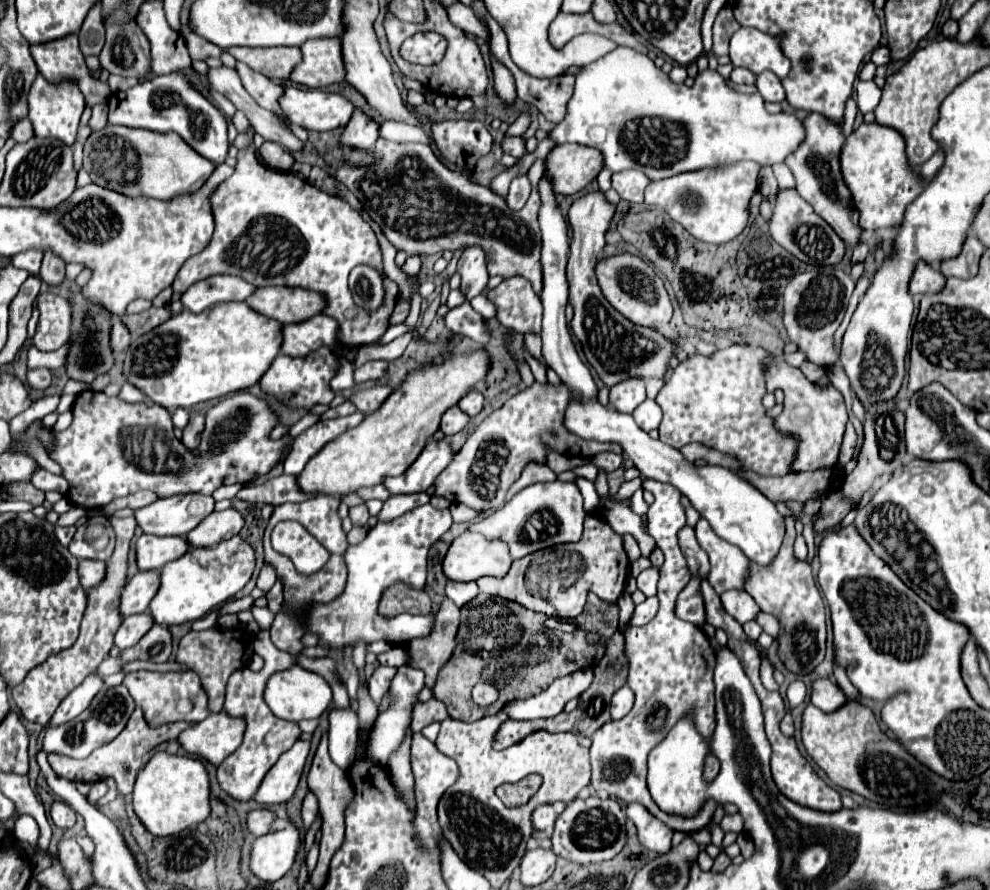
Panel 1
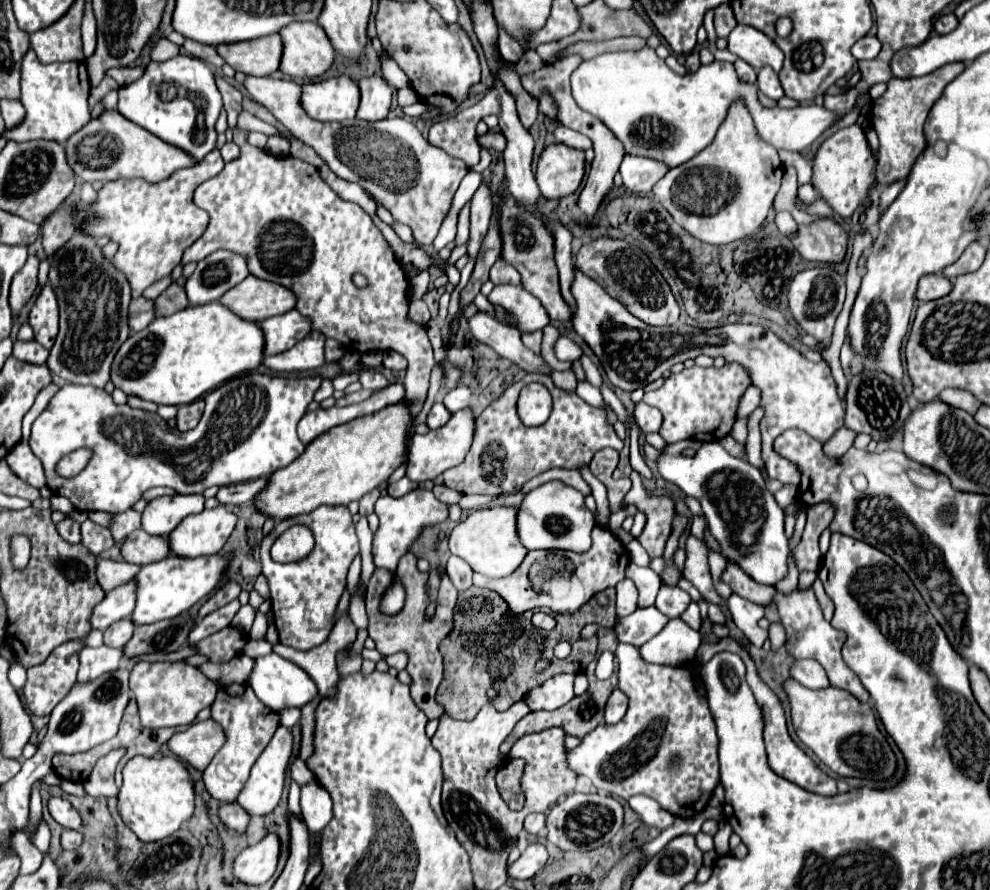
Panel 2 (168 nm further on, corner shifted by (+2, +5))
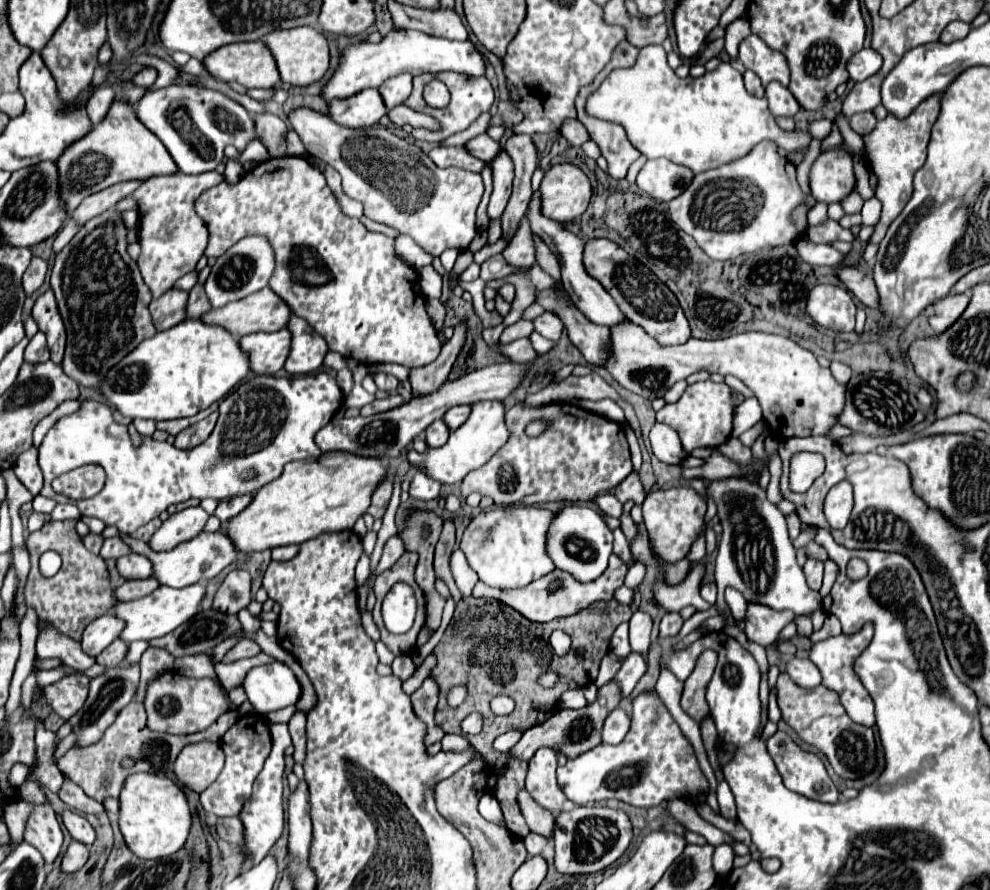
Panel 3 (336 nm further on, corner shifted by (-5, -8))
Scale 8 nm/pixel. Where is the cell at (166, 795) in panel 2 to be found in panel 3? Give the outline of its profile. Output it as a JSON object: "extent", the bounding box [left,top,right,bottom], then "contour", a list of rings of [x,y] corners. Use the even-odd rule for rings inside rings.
{"extent":[119,774,191,860],"contour":[[[157,774],[127,776],[121,790],[119,828],[129,850],[143,860],[165,858],[169,854],[175,854],[177,850],[183,848],[191,828],[191,812],[183,790],[167,776]]]}

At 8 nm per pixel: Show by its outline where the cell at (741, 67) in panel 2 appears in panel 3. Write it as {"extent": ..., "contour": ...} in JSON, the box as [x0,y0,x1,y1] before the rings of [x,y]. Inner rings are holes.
{"extent":[743,70,765,98],"contour":[[[747,70],[747,72],[743,74],[743,78],[745,78],[745,88],[747,88],[749,94],[753,94],[753,96],[757,96],[757,98],[763,98],[763,96],[765,96],[765,88],[763,88],[761,80],[759,80],[751,70]]]}

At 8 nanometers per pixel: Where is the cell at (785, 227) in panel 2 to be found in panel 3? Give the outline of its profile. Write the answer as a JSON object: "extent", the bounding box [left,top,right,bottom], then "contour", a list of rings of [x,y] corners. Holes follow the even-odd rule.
{"extent":[795,238,845,266],"contour":[[[801,238],[795,248],[799,250],[799,256],[805,262],[817,264],[817,266],[841,266],[845,260],[845,254],[837,252],[829,244],[813,244],[809,238]]]}

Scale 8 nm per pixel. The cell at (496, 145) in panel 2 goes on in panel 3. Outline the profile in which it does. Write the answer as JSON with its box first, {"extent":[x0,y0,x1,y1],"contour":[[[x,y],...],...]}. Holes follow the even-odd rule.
{"extent":[465,132,501,164],"contour":[[[485,132],[485,134],[479,134],[479,136],[471,138],[469,142],[465,142],[465,148],[469,150],[469,154],[473,154],[475,158],[479,158],[479,160],[489,164],[495,158],[495,154],[499,152],[501,146],[499,146],[499,142],[489,138],[487,132]]]}

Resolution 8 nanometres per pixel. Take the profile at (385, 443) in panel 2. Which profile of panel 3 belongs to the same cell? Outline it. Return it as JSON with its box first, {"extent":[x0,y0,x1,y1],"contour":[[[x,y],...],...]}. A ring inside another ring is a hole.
{"extent":[225,452,385,552],"contour":[[[331,452],[317,460],[291,462],[283,474],[259,490],[251,504],[233,516],[225,534],[239,552],[261,552],[277,546],[303,544],[325,532],[351,530],[355,520],[367,512],[375,486],[385,478],[379,460],[355,458],[355,454]]]}

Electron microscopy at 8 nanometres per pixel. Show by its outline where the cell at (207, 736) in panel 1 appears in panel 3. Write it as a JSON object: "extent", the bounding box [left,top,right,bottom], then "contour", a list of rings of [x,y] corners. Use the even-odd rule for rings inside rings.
{"extent":[175,742,225,794],"contour":[[[197,742],[185,746],[175,760],[177,782],[201,794],[223,770],[225,754],[217,742]]]}

